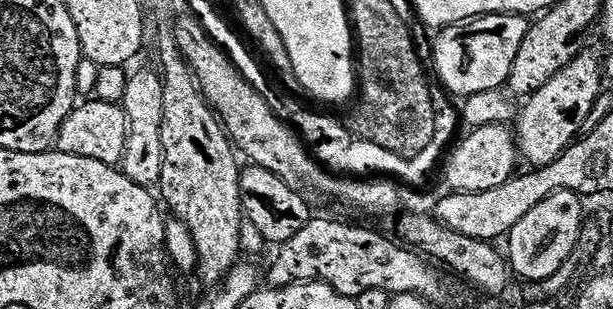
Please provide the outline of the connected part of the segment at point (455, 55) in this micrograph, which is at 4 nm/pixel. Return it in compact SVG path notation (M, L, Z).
M478 17L462 26L453 26L450 32L433 44L435 72L439 80L452 92L452 97L482 94L497 90L510 81L513 64L511 56L517 56L515 48L521 50L519 36L523 35L523 24L517 20L486 20Z

